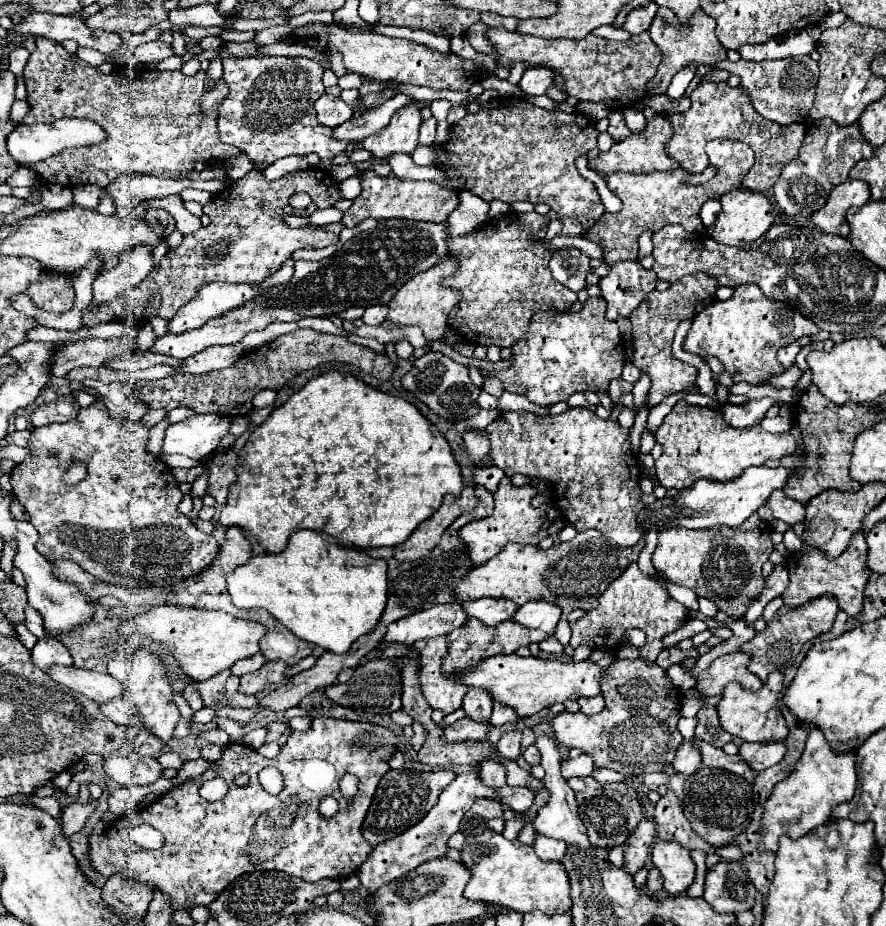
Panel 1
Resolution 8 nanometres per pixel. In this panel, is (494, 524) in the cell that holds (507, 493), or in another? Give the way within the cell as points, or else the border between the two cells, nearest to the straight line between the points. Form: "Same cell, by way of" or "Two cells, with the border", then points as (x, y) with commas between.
Same cell, by way of (500, 502), (495, 523)

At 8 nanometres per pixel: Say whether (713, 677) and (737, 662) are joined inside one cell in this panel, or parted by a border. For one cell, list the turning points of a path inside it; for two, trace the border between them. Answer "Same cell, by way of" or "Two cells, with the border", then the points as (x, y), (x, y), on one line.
Same cell, by way of (724, 670)

